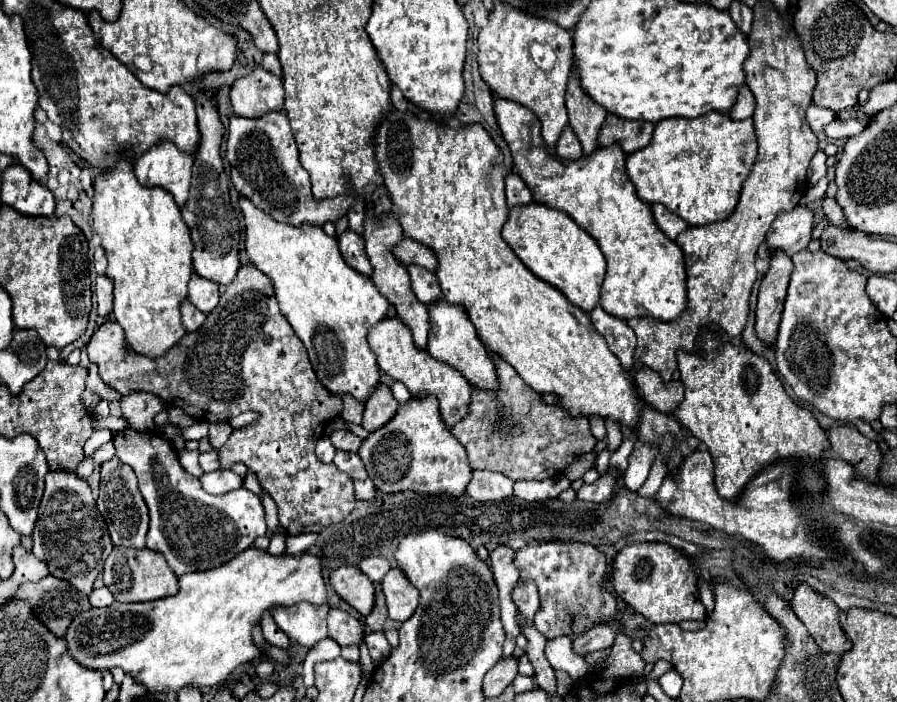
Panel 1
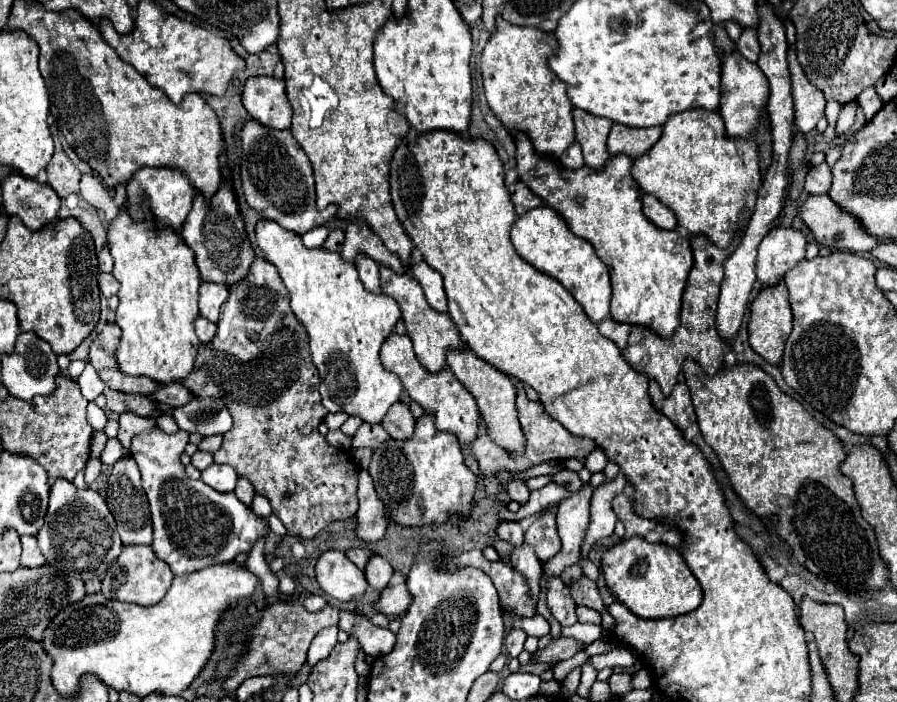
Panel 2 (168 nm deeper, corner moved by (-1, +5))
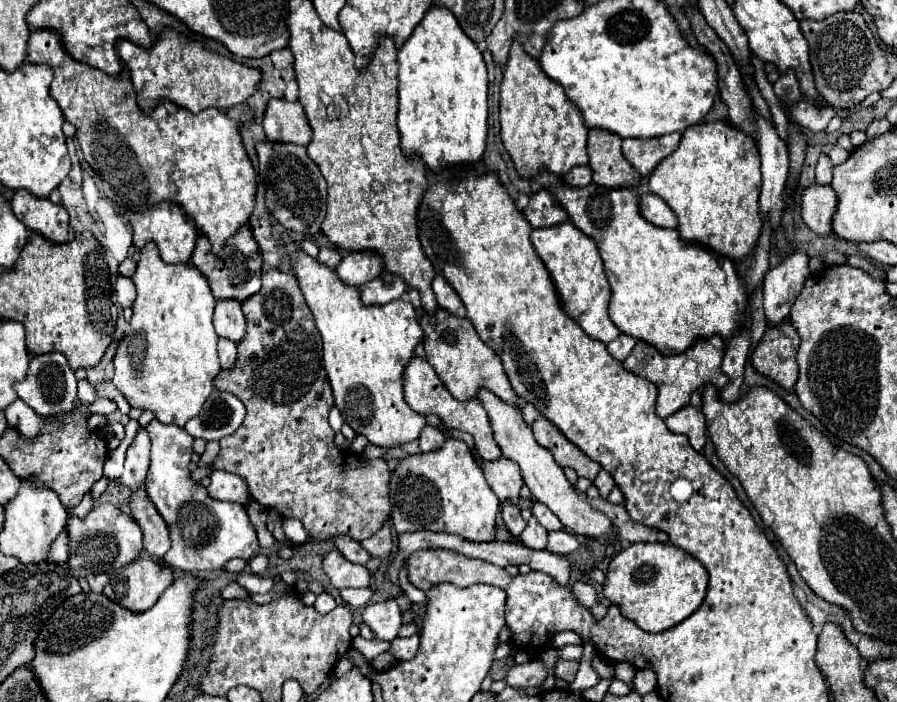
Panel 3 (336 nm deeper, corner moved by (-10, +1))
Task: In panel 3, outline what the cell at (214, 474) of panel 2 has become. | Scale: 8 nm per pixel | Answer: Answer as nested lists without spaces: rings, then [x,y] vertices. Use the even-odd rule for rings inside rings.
[[[214,470],[210,476],[210,486],[208,486],[208,494],[212,498],[218,498],[222,501],[238,502],[246,505],[249,501],[248,486],[244,482],[242,476],[230,474],[230,472],[220,472]]]

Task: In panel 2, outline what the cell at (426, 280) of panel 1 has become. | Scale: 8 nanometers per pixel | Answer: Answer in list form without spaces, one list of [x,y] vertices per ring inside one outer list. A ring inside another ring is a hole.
[[[415,264],[411,268],[411,274],[421,284],[429,306],[437,312],[447,312],[447,296],[445,296],[445,290],[443,290],[441,274],[431,270],[427,264]]]

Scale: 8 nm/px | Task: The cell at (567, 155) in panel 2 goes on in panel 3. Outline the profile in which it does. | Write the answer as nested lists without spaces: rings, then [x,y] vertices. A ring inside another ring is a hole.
[[[574,166],[568,174],[564,174],[564,182],[568,186],[588,186],[592,182],[590,166]]]

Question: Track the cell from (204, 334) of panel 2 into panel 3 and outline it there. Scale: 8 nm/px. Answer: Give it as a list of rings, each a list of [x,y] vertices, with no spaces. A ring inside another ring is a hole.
[[[218,338],[218,358],[222,368],[232,368],[236,362],[236,344],[226,338]]]

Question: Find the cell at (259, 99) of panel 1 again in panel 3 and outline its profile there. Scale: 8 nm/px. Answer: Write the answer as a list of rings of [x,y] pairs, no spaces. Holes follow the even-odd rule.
[[[286,98],[268,100],[262,124],[268,140],[302,146],[308,146],[312,140],[312,128],[308,126],[308,118],[300,102],[290,102]]]

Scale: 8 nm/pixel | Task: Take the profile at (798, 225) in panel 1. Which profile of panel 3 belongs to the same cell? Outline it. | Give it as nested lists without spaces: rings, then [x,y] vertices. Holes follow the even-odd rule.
[[[794,250],[764,276],[764,312],[770,324],[780,324],[788,318],[794,298],[810,276],[808,260],[810,256],[806,252]]]

